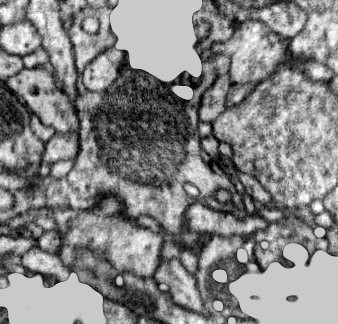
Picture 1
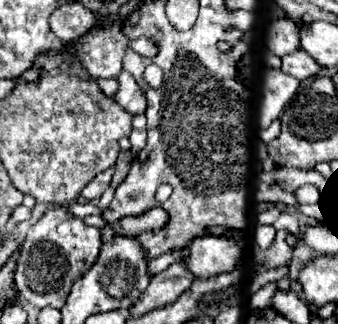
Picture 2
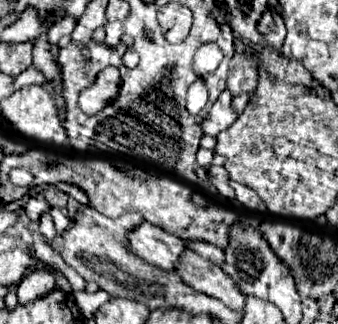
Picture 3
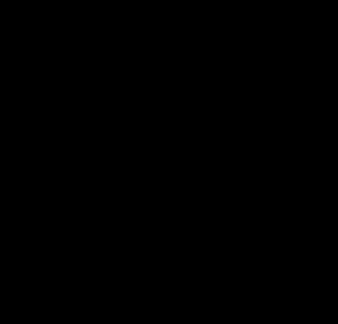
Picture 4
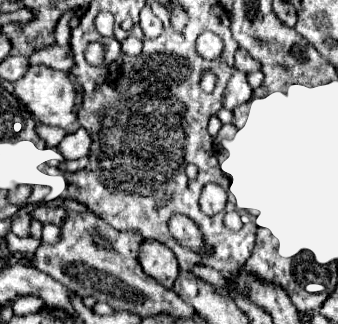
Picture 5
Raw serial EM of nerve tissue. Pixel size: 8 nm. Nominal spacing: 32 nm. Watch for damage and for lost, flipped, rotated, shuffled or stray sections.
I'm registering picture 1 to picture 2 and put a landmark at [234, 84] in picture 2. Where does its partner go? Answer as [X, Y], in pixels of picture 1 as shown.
[124, 78]

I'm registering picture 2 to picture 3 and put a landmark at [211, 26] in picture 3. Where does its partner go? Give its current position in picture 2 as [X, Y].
[148, 20]

